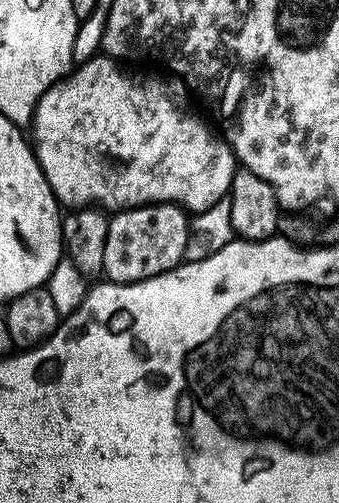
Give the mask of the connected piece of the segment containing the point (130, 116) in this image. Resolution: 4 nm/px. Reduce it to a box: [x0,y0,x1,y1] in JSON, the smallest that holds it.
[32,55,236,214]

